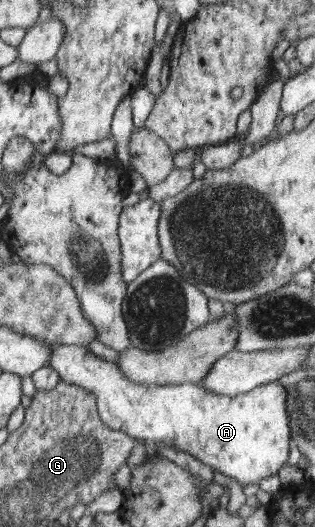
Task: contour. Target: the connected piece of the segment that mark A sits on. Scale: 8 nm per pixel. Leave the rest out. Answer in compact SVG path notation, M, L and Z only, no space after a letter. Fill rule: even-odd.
M56 345L52 347L52 357L50 360L50 366L58 371L58 376L60 376L61 382L66 382L66 384L72 384L80 386L84 390L88 390L94 397L96 401L99 402L99 412L100 417L103 417L103 420L107 422L108 425L112 426L112 429L118 429L121 432L128 433L130 437L136 437L136 440L142 441L152 441L156 446L163 447L172 447L176 451L184 451L196 461L205 463L206 465L216 469L224 475L228 475L232 479L236 479L246 486L248 483L258 484L261 479L267 478L268 476L278 474L279 469L286 464L288 460L288 455L290 451L290 437L291 437L291 425L289 418L289 411L287 410L287 395L289 394L286 389L278 382L271 382L268 384L260 385L251 391L246 393L239 393L235 396L229 396L228 394L219 394L216 392L210 392L204 387L200 387L200 384L182 384L182 385L148 385L143 383L132 383L124 377L124 373L118 369L116 362L108 362L103 358L97 357L94 353L90 353L86 346L80 345Z

